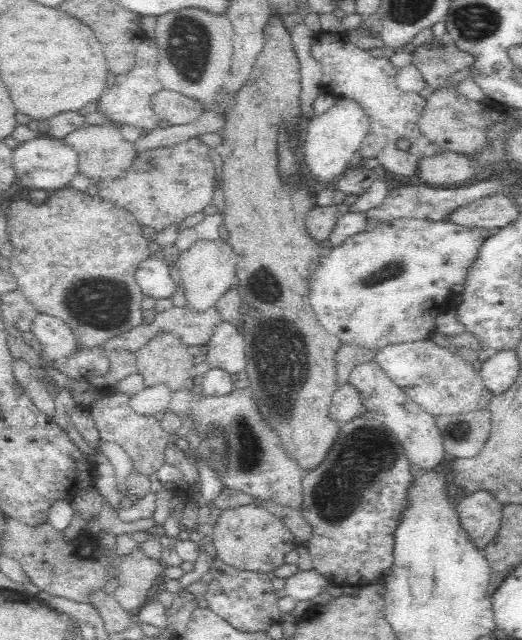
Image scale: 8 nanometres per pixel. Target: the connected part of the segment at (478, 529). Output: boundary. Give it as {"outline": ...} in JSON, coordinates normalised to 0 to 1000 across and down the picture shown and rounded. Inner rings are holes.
{"outline":[[[916,764],[891,775],[875,789],[881,817],[916,859],[927,859],[935,847],[956,831],[966,788],[929,764]]]}

